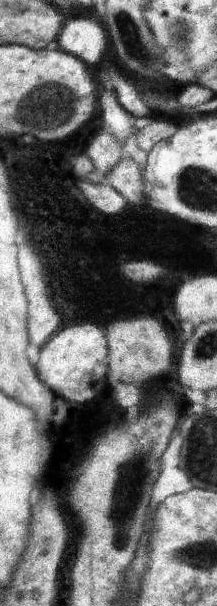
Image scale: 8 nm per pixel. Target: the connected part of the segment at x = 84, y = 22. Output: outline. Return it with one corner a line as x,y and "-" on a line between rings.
75,17
67,19
61,27
59,45
85,63
97,65
103,61
103,55
107,53
105,49
109,49
109,39
95,21
87,17

